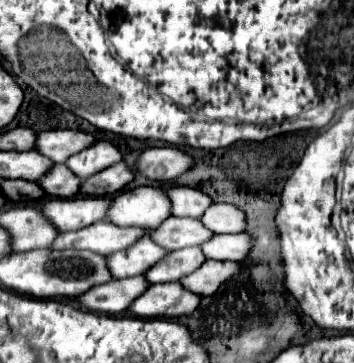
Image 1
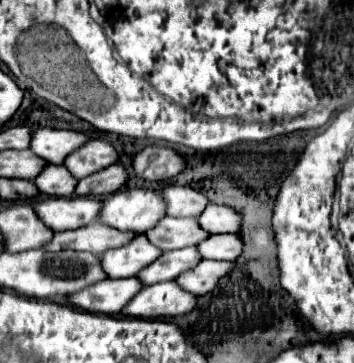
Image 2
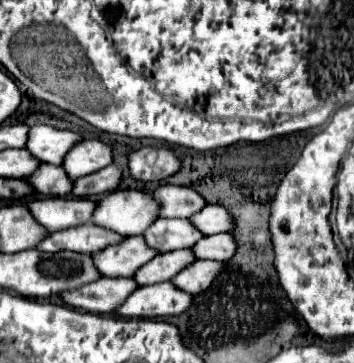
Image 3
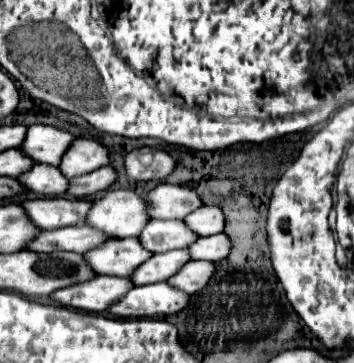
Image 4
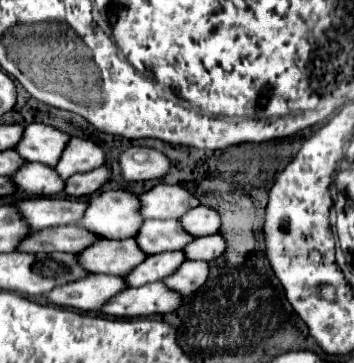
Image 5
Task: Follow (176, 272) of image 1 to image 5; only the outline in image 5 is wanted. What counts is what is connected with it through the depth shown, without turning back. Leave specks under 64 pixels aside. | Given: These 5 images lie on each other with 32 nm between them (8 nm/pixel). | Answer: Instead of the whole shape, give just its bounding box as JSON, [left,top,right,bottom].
[122,252,184,286]

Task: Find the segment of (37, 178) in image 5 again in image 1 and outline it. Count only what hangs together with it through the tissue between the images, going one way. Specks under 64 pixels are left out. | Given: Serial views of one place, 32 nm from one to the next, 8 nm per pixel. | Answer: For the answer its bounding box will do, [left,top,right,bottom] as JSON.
[38,164,80,198]

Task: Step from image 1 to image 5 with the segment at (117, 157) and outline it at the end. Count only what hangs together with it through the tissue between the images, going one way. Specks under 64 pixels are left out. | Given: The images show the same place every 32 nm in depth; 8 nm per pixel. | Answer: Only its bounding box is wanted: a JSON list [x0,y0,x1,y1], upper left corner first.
[54,138,104,178]

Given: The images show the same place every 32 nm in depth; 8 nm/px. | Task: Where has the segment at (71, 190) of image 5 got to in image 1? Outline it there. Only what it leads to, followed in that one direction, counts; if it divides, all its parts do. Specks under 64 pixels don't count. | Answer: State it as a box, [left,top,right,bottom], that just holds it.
[78,162,132,196]

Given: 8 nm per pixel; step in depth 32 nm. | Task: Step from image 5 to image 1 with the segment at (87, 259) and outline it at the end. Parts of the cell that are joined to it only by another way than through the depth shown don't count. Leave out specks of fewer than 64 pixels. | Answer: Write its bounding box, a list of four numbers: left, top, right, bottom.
[106,236,166,278]

